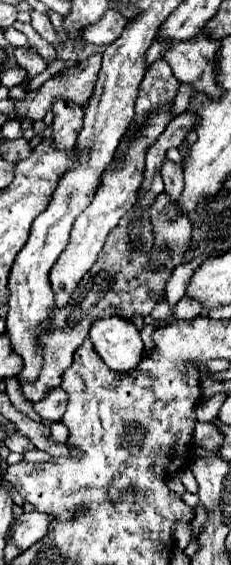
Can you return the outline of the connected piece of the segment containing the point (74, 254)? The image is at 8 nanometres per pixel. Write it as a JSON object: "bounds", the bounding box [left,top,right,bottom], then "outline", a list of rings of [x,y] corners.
{"bounds":[51,103,175,309],"outline":[[[165,103],[163,107],[159,107],[159,111],[155,109],[150,114],[147,122],[143,123],[143,127],[137,134],[137,138],[131,139],[129,143],[121,145],[121,149],[119,149],[121,163],[117,163],[115,167],[111,167],[111,169],[105,171],[101,187],[99,187],[99,191],[97,191],[91,207],[87,207],[87,211],[83,211],[83,215],[77,217],[77,221],[73,225],[73,231],[71,231],[71,243],[69,243],[67,251],[63,251],[63,255],[57,259],[57,263],[51,269],[51,287],[53,287],[53,293],[55,293],[55,305],[59,309],[67,305],[71,291],[77,287],[77,283],[83,279],[83,275],[95,263],[95,259],[97,259],[99,251],[103,249],[103,243],[105,243],[107,235],[111,233],[111,229],[135,205],[137,191],[139,191],[139,187],[143,183],[143,173],[145,173],[145,151],[165,131],[167,123],[171,119],[175,119],[171,107],[173,107],[173,103]]]}

